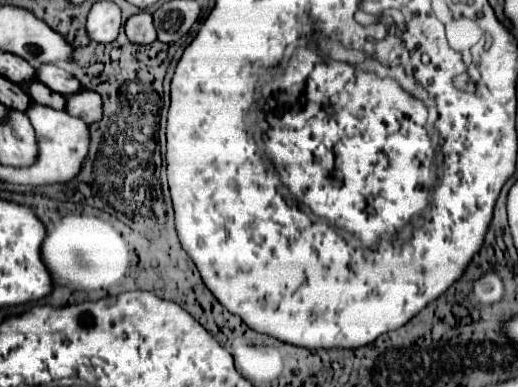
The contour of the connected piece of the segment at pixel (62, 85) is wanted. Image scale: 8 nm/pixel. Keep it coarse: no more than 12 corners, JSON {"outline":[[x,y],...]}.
{"outline":[[40,65],[38,81],[60,95],[82,87],[68,71]]}

